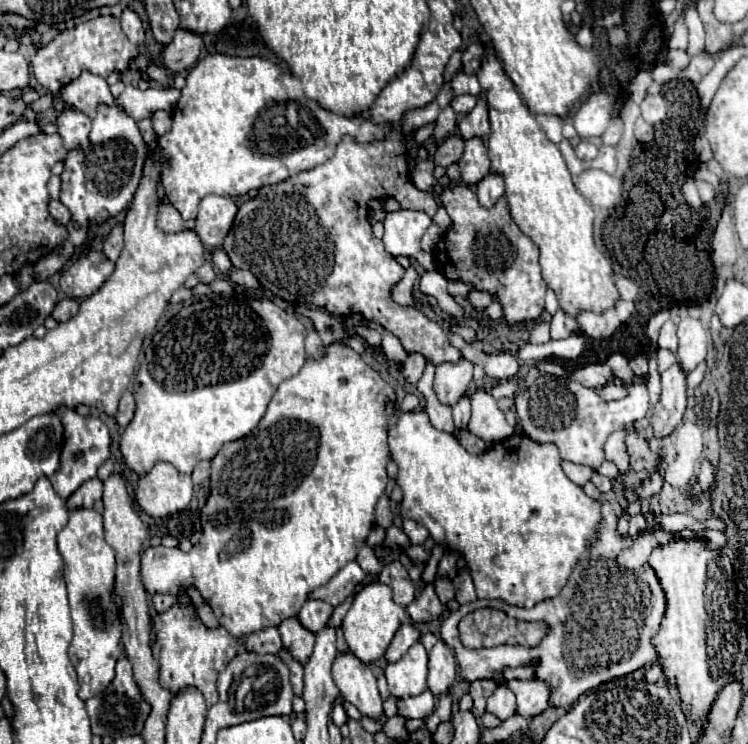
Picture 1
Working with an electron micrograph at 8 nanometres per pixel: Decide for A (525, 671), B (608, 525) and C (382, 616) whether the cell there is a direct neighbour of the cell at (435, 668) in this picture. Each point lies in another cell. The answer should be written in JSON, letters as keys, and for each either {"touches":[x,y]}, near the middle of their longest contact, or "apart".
{"A":"apart","B":{"touches":[453,650]},"C":"apart"}

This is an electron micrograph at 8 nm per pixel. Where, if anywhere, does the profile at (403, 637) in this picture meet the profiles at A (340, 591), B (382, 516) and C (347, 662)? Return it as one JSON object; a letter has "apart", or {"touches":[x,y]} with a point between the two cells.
{"A":"apart","B":"apart","C":"apart"}

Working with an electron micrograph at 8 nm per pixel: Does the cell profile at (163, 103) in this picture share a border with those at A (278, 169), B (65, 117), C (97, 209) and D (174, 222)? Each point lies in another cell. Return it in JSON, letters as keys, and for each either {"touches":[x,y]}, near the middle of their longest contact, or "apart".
{"A":{"touches":[177,101]},"B":"apart","C":{"touches":[126,113]},"D":"apart"}

